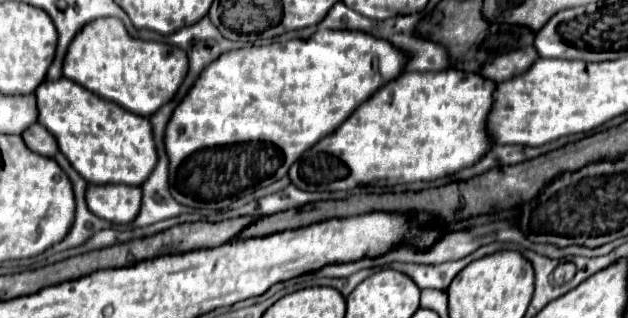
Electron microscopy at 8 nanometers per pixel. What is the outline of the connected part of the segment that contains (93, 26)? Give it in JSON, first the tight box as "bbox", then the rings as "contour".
{"bbox":[62,18,188,116],"contour":[[[98,18],[84,24],[76,38],[72,38],[64,56],[62,76],[76,80],[90,92],[96,92],[96,96],[104,96],[104,100],[112,100],[130,112],[150,116],[176,94],[184,80],[184,68],[188,68],[188,56],[180,48],[132,38],[122,20]]]}

